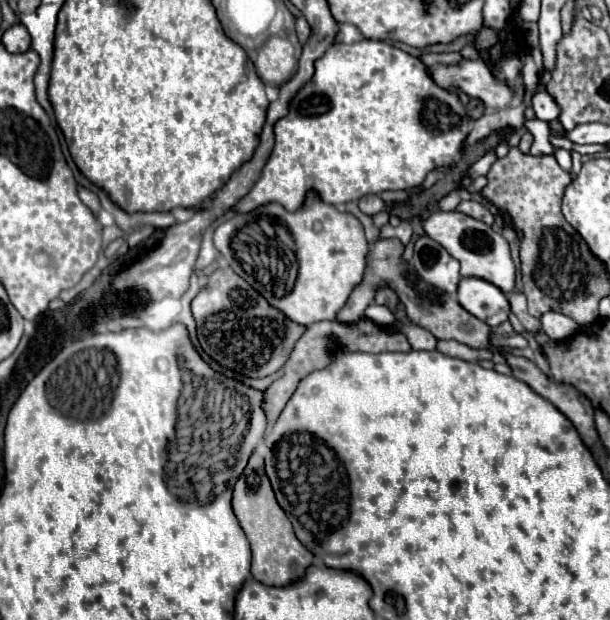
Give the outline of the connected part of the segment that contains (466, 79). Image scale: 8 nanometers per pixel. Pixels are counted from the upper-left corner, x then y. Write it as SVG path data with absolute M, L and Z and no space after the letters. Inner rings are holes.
M462 59L454 65L428 67L430 77L446 91L464 91L468 97L482 99L490 107L506 107L514 101L514 91L496 79L482 59Z

